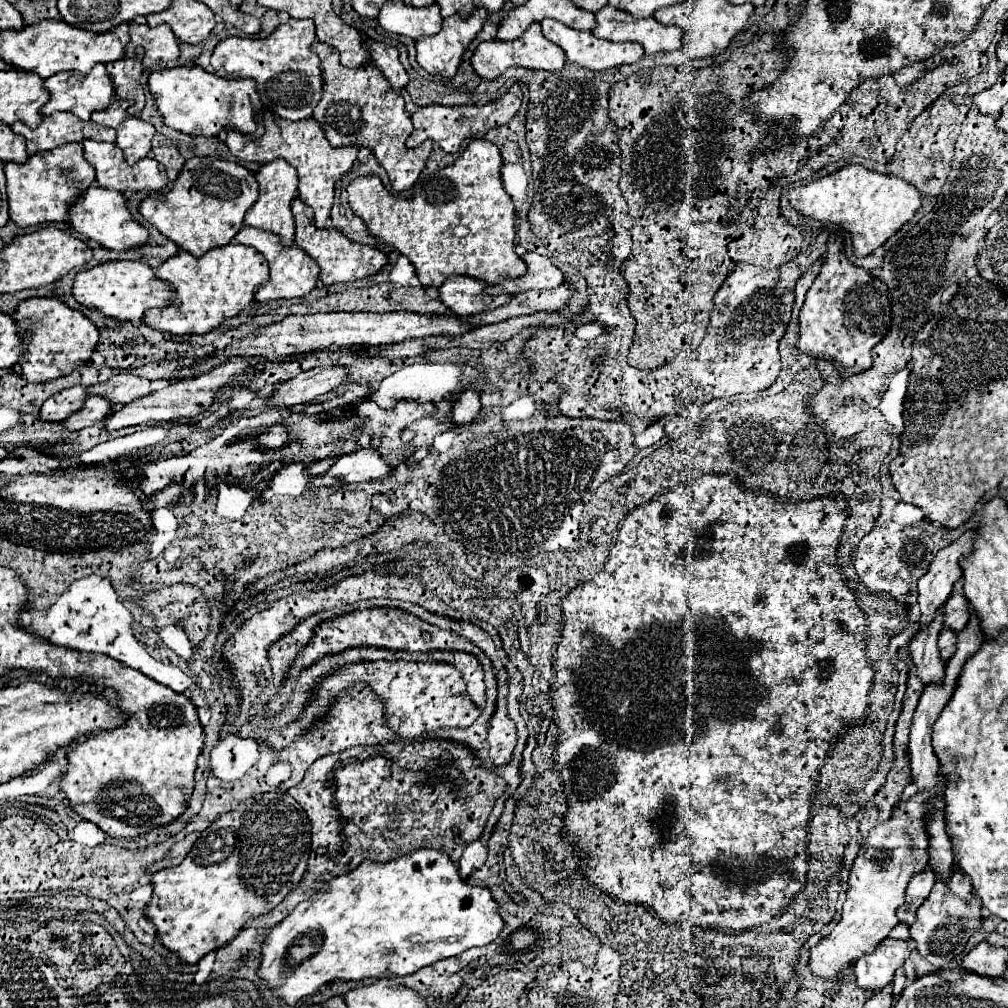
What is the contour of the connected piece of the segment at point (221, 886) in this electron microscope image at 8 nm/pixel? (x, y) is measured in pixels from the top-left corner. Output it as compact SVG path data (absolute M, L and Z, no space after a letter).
M274 791L274 793L260 793L260 795L252 797L252 799L246 799L246 801L238 803L226 815L220 815L208 829L204 829L200 833L200 837L194 843L192 851L186 855L186 859L180 865L170 867L170 869L164 869L164 871L158 871L158 873L152 875L154 895L152 895L152 901L146 905L146 917L150 917L152 923L156 925L160 941L168 949L176 951L182 961L186 961L186 963L198 963L206 953L210 953L212 949L218 949L218 947L226 945L230 939L234 939L250 917L260 917L260 915L272 911L300 883L300 879L302 879L302 875L306 871L306 863L308 863L308 855L310 855L310 829L312 829L310 827L310 819L308 819L306 811L298 805L298 801L294 801L294 797L290 797L288 793L278 793L278 791Z

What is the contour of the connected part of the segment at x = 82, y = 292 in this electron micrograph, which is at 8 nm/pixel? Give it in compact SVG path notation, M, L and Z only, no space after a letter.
M108 261L104 265L82 271L74 279L74 299L106 317L138 323L152 307L168 307L172 303L170 285L156 279L154 271L142 261Z

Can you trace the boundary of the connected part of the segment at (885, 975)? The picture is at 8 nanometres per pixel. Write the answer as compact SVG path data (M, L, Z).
M890 937L884 939L870 957L862 957L862 961L856 961L856 985L866 991L884 989L888 983L892 983L894 971L906 961L910 951L912 947L908 941Z

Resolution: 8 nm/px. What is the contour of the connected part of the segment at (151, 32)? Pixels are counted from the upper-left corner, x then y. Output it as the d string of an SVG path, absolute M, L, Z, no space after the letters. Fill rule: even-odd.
M130 23L130 43L126 45L126 57L134 57L134 49L142 45L146 55L144 55L144 67L158 67L158 65L166 65L170 61L176 61L180 57L180 45L178 45L178 39L174 37L172 29L168 25L158 25L158 27L148 27L148 25L136 25L136 23Z

